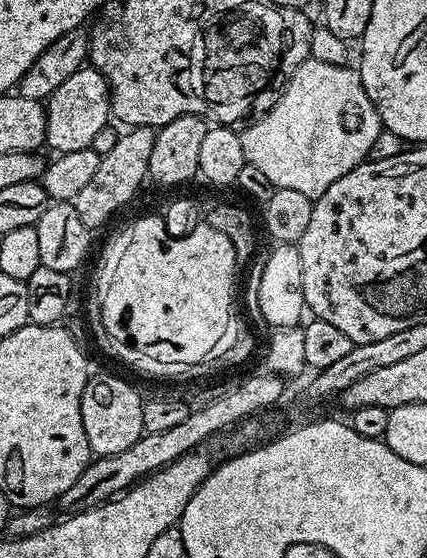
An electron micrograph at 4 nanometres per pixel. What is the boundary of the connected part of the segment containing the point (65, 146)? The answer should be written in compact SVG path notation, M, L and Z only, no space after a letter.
M84 66L77 70L53 90L53 94L45 101L47 109L47 143L52 153L76 152L91 147L93 138L103 127L109 124L111 114L111 88L107 85L107 79L90 66Z

